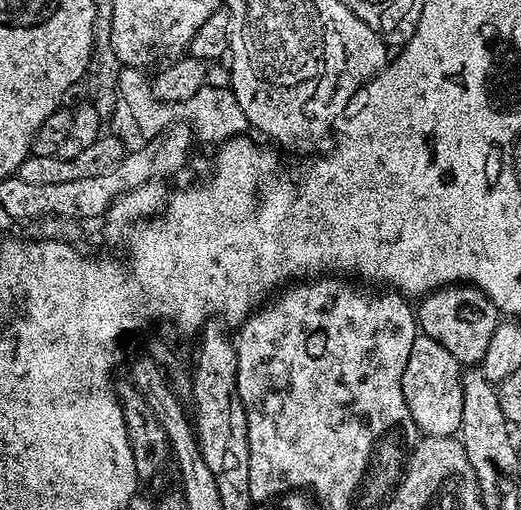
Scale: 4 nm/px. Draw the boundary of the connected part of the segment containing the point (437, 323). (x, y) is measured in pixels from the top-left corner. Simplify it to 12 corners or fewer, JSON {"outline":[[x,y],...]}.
{"outline":[[479,288],[421,297],[421,335],[481,365],[500,313]]}

